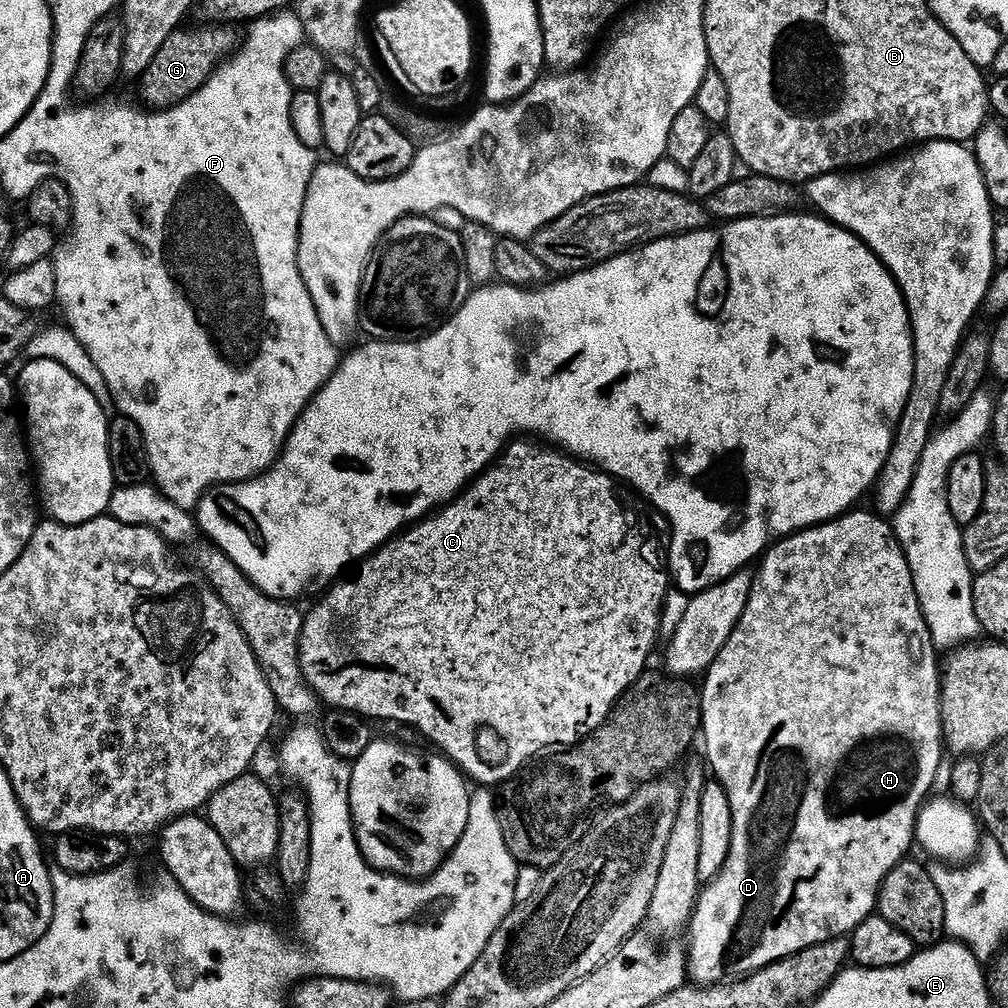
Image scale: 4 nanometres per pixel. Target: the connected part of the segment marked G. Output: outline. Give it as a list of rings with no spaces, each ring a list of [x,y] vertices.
[[[206,22],[206,36],[194,34],[190,38],[190,36],[183,36],[177,30],[174,31],[174,38],[166,38],[166,42],[160,47],[158,54],[154,54],[154,62],[150,62],[144,75],[139,77],[140,96],[144,99],[145,104],[143,107],[148,110],[163,110],[183,104],[184,101],[190,99],[228,58],[224,52],[226,36],[222,38],[220,34],[230,36],[232,28],[231,23],[222,22],[222,30],[216,30],[216,22]]]

